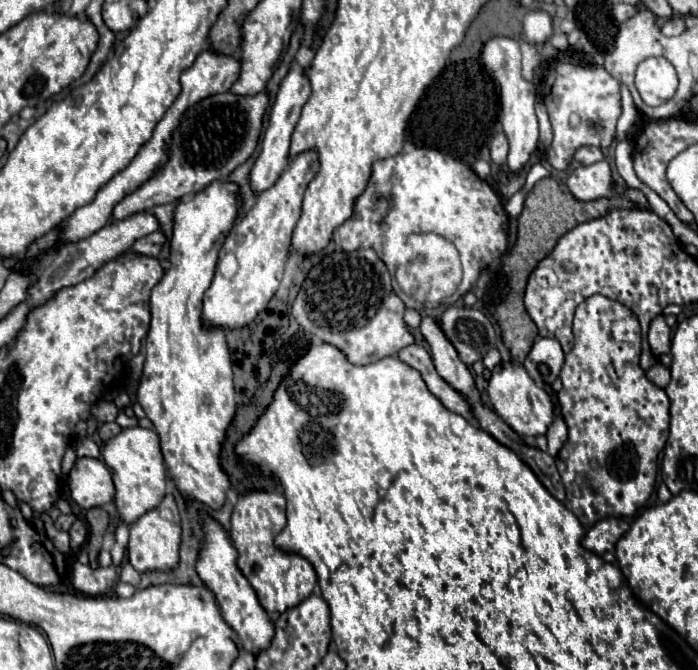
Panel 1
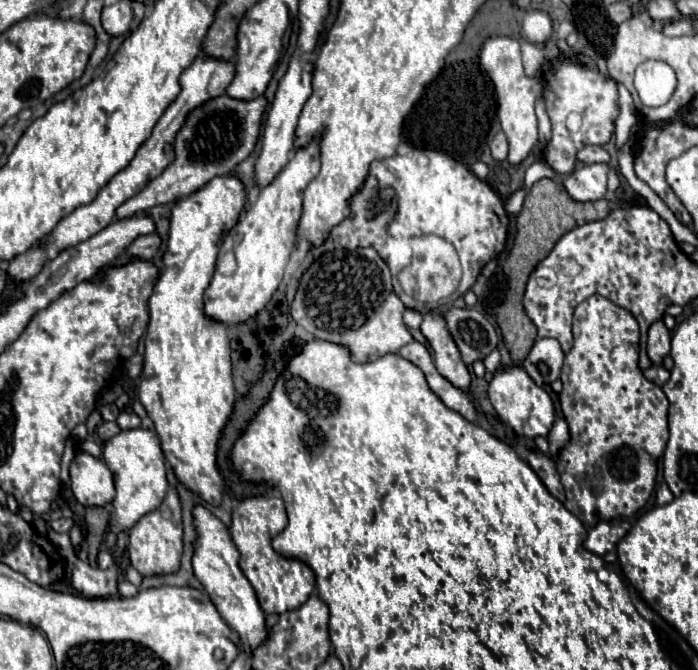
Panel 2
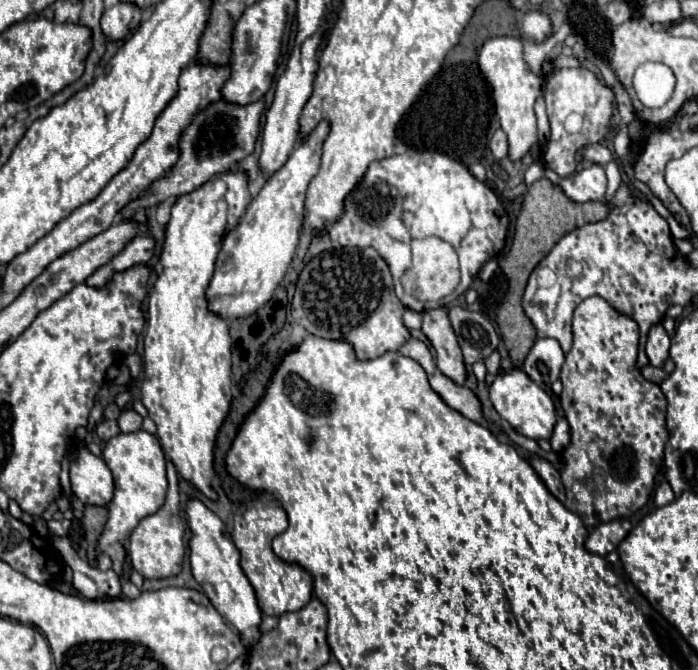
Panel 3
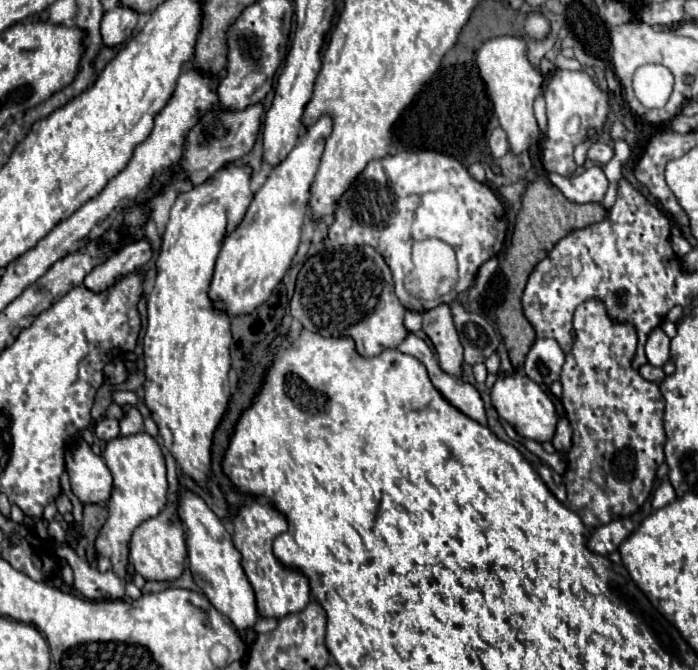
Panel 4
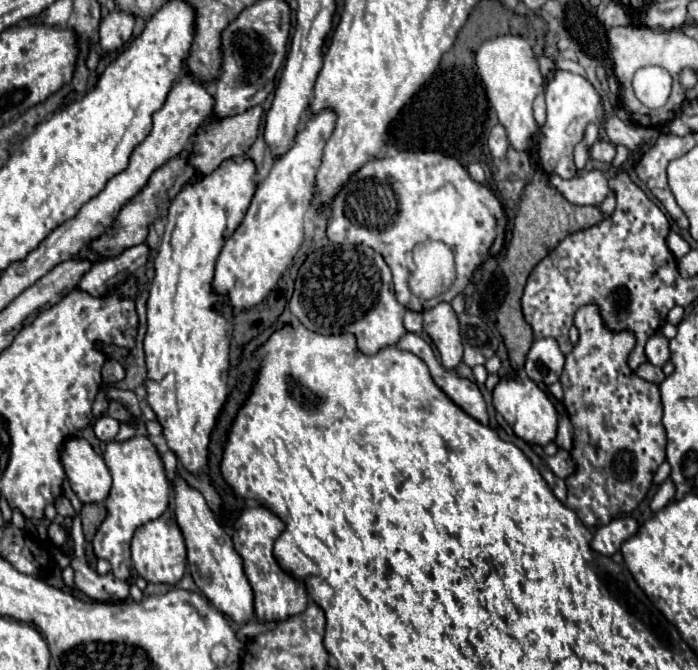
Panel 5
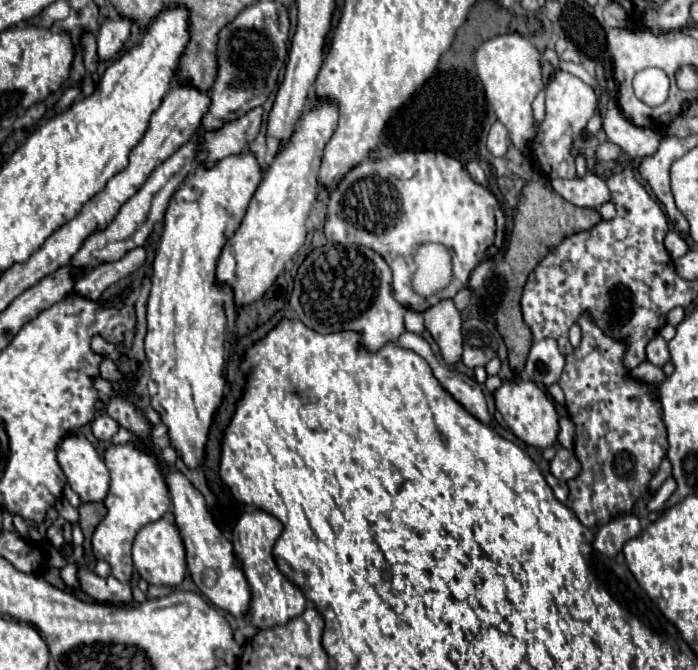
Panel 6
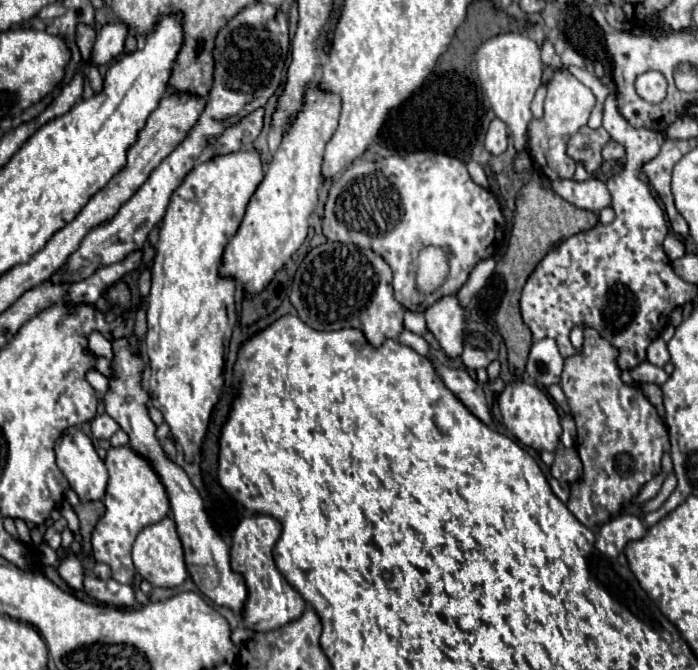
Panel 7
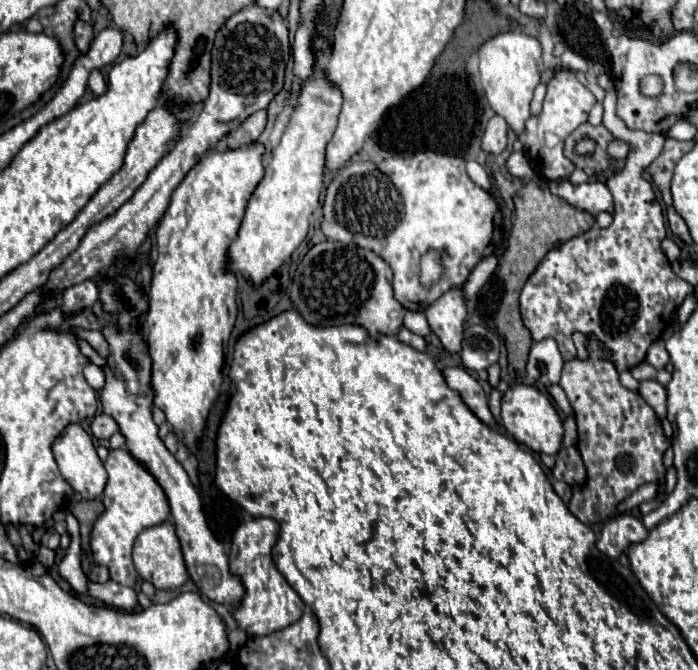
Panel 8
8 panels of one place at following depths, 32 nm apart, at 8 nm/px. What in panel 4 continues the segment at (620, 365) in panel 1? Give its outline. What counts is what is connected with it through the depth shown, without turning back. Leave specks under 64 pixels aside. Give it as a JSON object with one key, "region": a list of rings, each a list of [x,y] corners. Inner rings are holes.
{"region":[[[590,298],[574,312],[574,346],[566,354],[560,382],[564,386],[562,406],[574,430],[572,446],[566,452],[566,472],[562,476],[568,500],[566,506],[576,512],[588,528],[608,524],[608,520],[634,514],[650,496],[658,466],[664,462],[664,396],[658,384],[648,382],[632,368],[636,354],[636,328],[630,322],[610,318],[606,306],[598,298]]]}

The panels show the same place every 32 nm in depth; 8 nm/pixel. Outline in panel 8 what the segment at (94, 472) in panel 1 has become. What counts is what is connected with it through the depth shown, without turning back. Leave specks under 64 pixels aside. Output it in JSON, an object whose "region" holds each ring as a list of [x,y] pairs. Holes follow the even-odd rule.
{"region":[[[70,424],[54,442],[54,458],[56,458],[56,464],[62,472],[62,476],[66,478],[66,482],[74,488],[74,492],[82,498],[82,500],[94,500],[94,498],[100,498],[104,488],[106,488],[106,480],[108,480],[108,474],[106,474],[106,468],[102,464],[102,460],[98,458],[96,454],[96,448],[92,444],[92,438],[82,430],[80,424]]]}

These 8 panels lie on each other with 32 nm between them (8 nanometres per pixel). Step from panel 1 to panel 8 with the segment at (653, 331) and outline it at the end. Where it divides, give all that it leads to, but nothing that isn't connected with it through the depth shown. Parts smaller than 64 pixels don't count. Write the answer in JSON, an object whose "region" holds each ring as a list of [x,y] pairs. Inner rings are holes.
{"region":[[[656,340],[650,348],[648,348],[648,356],[646,356],[648,364],[652,364],[654,368],[664,368],[670,360],[668,352],[666,352],[666,346],[664,346],[664,340]]]}

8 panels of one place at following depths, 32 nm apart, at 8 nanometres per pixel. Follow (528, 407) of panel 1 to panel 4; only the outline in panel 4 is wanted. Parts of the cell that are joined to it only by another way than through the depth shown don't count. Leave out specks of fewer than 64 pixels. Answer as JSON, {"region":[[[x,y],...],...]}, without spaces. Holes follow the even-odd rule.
{"region":[[[514,372],[512,376],[504,376],[498,378],[490,390],[490,398],[492,404],[496,408],[496,412],[510,424],[514,426],[514,430],[530,440],[536,442],[546,442],[552,440],[554,430],[556,430],[556,408],[550,400],[550,396],[536,384],[532,384],[532,380],[528,380],[528,376]],[[532,386],[532,388],[530,388]]]}

